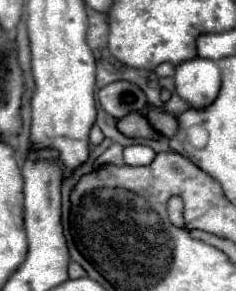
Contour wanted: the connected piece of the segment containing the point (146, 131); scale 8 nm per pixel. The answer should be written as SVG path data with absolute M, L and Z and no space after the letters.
M131 114L131 116L125 116L117 122L119 130L125 134L125 136L133 136L133 138L159 138L157 132L149 126L147 118L145 116L139 116L139 114Z

